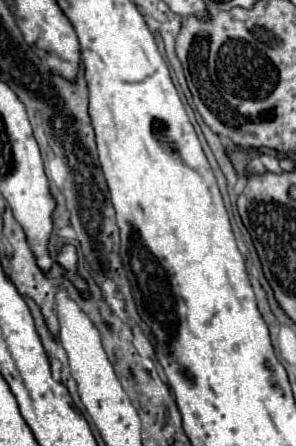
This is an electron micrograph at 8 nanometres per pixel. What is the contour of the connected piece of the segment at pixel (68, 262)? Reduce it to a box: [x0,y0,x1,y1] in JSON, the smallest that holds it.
[56,246,86,292]

